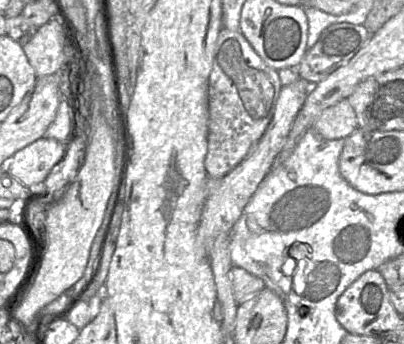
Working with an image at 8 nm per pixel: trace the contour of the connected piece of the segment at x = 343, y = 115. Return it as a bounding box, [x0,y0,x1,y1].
[311,99,358,140]

